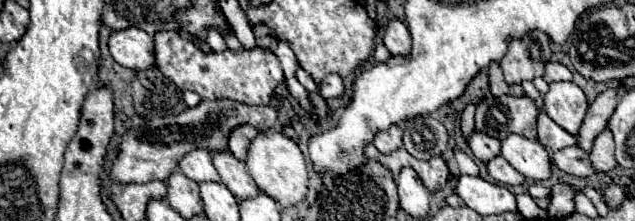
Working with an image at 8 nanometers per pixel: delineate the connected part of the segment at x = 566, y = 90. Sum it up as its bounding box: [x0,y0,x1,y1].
[543,81,587,135]

